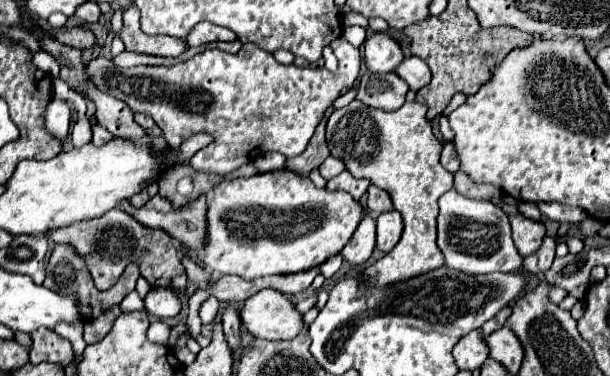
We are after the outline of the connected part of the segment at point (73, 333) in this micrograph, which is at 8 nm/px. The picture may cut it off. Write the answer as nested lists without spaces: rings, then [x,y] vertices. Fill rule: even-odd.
[[[61,323],[55,331],[57,331],[61,337],[69,339],[75,357],[81,355],[83,349],[87,347],[87,343],[85,343],[85,339],[83,339],[83,325],[67,325],[67,323]]]

